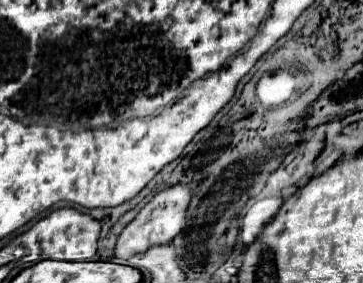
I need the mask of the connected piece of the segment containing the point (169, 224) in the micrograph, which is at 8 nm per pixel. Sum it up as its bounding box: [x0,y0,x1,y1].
[111,185,191,263]

